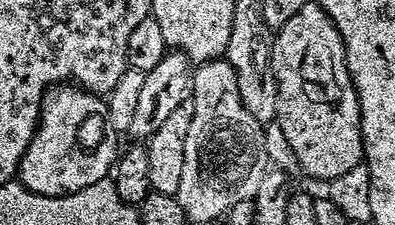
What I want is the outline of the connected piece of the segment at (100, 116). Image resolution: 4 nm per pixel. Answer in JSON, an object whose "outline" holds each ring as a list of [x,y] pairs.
{"outline":[[[74,83],[55,84],[42,95],[42,114],[38,116],[38,129],[18,164],[17,180],[28,191],[40,195],[63,197],[76,191],[84,191],[84,187],[92,187],[92,183],[100,183],[111,176],[120,152],[118,141],[119,134],[114,132],[106,114],[105,100],[99,94],[89,93]]]}

